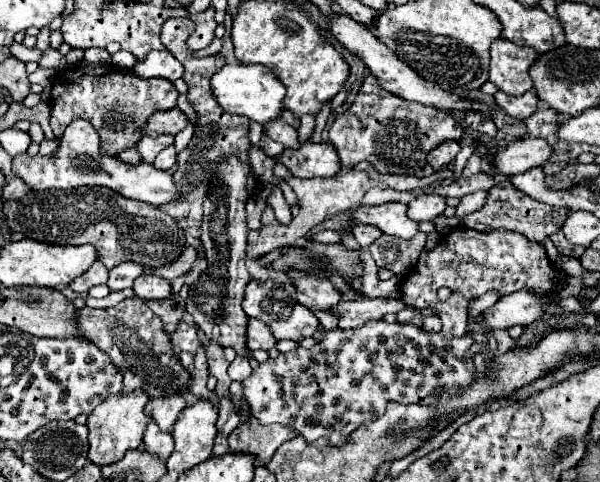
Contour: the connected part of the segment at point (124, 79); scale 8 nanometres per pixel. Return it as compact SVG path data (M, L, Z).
M80 64L74 70L62 70L54 78L50 126L56 136L62 136L72 120L86 118L100 132L102 152L118 154L140 140L140 128L144 128L156 110L170 110L176 106L176 100L178 92L174 84L164 78L142 80L130 72L122 72L118 66Z

